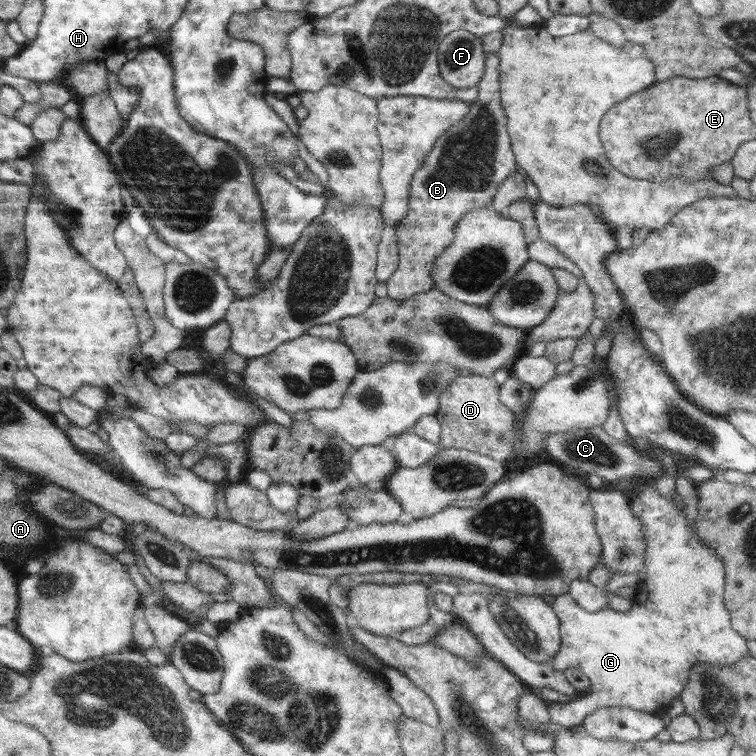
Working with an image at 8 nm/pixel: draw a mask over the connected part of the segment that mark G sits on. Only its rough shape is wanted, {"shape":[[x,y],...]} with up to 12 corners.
{"shape":[[655,486],[630,502],[648,537],[624,613],[556,596],[554,670],[590,694],[547,702],[656,714],[696,662],[748,655],[725,566]]}

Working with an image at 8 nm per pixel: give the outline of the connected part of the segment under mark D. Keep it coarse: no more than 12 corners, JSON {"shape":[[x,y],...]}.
{"shape":[[462,374],[438,397],[440,445],[505,462],[517,417],[494,378]]}

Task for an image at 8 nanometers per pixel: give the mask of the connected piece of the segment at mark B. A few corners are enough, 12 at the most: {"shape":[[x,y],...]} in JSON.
{"shape":[[498,51],[478,97],[413,174],[396,226],[404,300],[432,266],[468,210],[516,171],[500,104]]}

